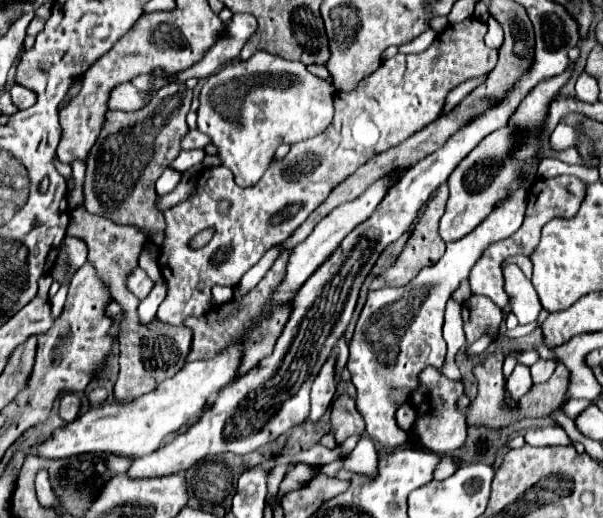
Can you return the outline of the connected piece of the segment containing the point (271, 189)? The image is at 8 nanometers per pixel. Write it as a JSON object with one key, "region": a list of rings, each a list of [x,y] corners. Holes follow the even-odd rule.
{"region":[[[467,18],[447,26],[425,52],[387,58],[353,92],[337,92],[333,96],[335,118],[329,128],[315,138],[293,144],[285,158],[273,158],[273,164],[269,164],[255,186],[240,188],[225,166],[205,168],[197,180],[195,194],[179,208],[165,212],[167,238],[160,247],[158,263],[169,292],[159,306],[157,318],[167,324],[183,324],[187,316],[203,316],[211,308],[209,298],[213,286],[239,284],[241,276],[269,248],[289,238],[337,184],[373,156],[401,144],[437,120],[449,90],[495,68],[497,50],[485,46],[485,32],[487,26],[483,22]],[[219,200],[231,202],[227,214],[219,214]],[[205,228],[215,230],[211,242],[199,250],[191,250],[189,240]]]}

